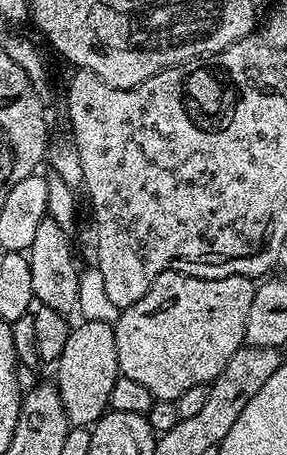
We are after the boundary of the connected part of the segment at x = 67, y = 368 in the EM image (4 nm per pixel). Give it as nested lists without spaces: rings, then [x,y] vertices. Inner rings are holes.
[[[88,320],[80,323],[80,326],[76,325],[72,329],[69,340],[65,340],[65,352],[61,352],[54,367],[54,381],[59,387],[61,404],[65,408],[68,423],[71,426],[90,428],[100,416],[107,413],[111,404],[109,392],[113,392],[113,384],[117,384],[121,375],[114,325],[110,322]]]

